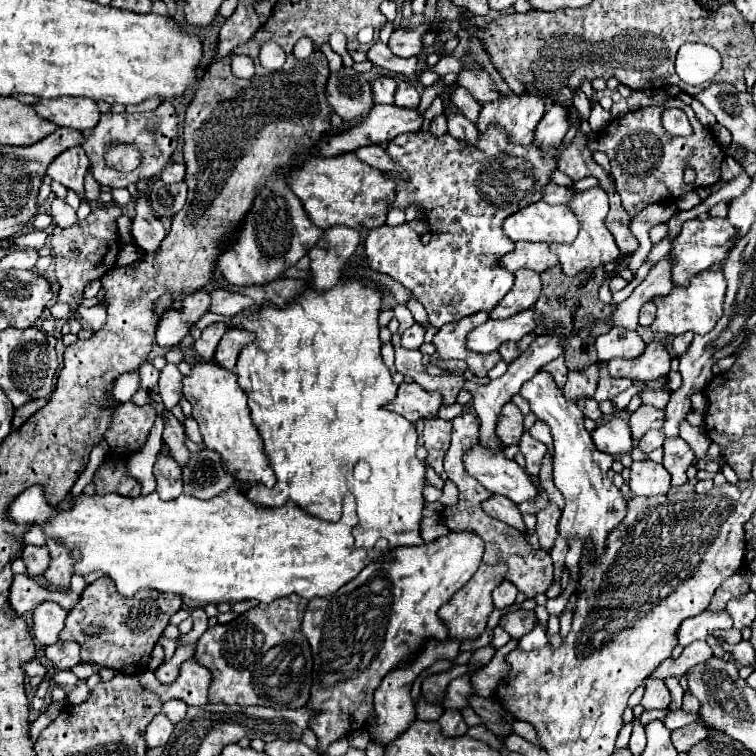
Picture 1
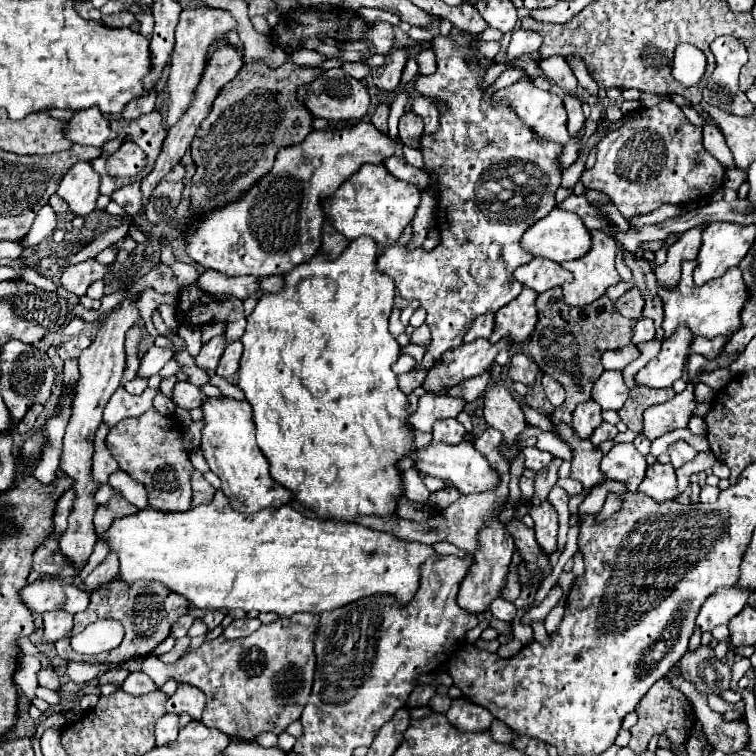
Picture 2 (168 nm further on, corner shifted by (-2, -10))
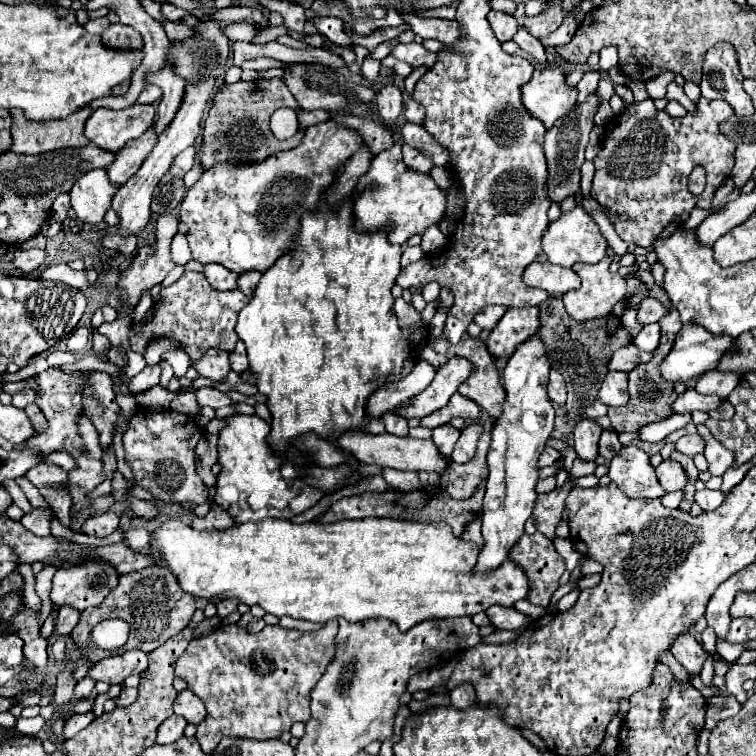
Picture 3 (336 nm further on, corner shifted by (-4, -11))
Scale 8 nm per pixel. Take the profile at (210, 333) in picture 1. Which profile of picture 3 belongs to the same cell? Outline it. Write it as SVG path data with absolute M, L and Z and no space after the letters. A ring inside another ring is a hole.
M208 349L192 367L198 371L200 377L220 381L230 371L228 351L224 351L224 349Z

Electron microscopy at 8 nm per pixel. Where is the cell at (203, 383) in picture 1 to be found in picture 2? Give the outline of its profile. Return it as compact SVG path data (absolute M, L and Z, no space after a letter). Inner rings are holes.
M208 398L202 404L204 430L202 430L202 452L210 470L222 480L220 490L228 498L230 506L238 512L260 512L264 508L280 508L292 502L292 492L268 474L268 460L254 440L254 420L250 404L234 398Z

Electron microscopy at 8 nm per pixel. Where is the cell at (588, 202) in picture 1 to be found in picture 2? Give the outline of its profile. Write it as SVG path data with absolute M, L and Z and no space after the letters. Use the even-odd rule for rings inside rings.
M596 230L592 232L592 238L594 238L592 248L584 258L578 258L578 260L562 264L566 270L570 270L574 274L574 282L562 286L564 302L568 306L574 306L574 308L582 308L586 304L592 304L594 300L598 300L600 296L606 294L608 286L614 286L614 284L620 282L620 276L618 276L618 272L614 268L614 256L616 256L616 248L618 248L614 238L606 236L604 232L596 232Z

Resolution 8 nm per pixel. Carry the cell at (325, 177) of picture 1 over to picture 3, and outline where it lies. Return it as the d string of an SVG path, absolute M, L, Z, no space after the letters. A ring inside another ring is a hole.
M394 143L390 149L378 153L372 159L370 171L358 179L354 199L354 229L358 233L388 231L388 239L392 243L404 245L412 235L422 235L424 229L440 221L444 209L446 195L438 189L430 175L408 171L408 167L402 163L400 145Z

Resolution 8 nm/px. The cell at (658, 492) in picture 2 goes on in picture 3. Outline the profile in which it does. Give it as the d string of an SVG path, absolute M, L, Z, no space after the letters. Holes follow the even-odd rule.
M672 459L662 461L662 463L656 467L656 477L658 477L658 481L660 481L660 485L662 485L662 489L664 489L666 493L684 489L686 479L688 479L686 473L684 473L684 469L682 469L682 465L676 463L676 461L672 461Z

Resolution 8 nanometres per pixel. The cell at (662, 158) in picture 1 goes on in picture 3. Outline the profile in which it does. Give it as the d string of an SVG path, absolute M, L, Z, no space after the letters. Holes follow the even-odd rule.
M646 99L642 103L636 105L628 105L622 115L618 115L612 125L606 131L604 143L600 153L594 159L596 165L596 173L594 173L594 181L592 181L592 199L596 199L600 205L616 211L622 215L620 221L614 223L614 229L618 231L618 235L626 241L626 243L636 243L640 247L650 247L656 239L656 235L664 229L666 223L670 221L686 221L690 211L696 205L696 195L692 195L686 189L686 179L690 175L690 171L696 165L702 165L706 169L706 189L702 193L704 199L712 199L714 191L728 179L732 165L734 165L734 151L732 151L732 143L718 131L719 124L734 115L732 107L728 107L728 103L724 100L708 100L700 99L698 101L698 113L692 115L688 113L686 117L674 119L670 117L666 111L658 111L656 105Z

